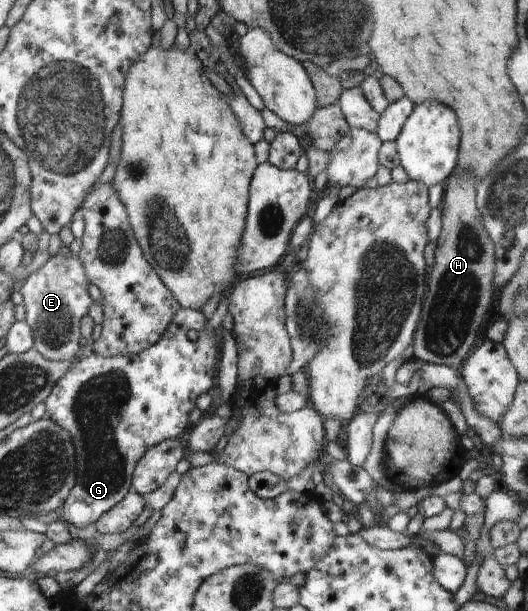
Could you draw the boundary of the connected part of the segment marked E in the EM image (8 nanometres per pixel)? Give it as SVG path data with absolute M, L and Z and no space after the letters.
M60 253L51 257L47 264L34 272L22 283L21 293L24 295L24 305L28 311L27 321L34 328L36 348L51 361L73 361L81 353L82 322L89 315L93 298L89 294L89 283L85 263L77 254L69 257Z

